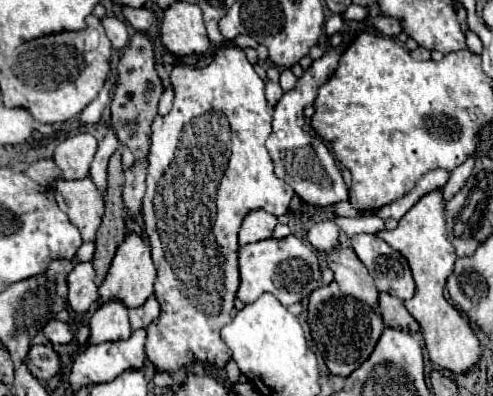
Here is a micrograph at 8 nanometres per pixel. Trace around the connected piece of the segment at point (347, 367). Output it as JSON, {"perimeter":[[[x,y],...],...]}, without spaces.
{"perimeter":[[[335,282],[311,292],[307,314],[309,314],[311,338],[321,350],[327,362],[327,368],[331,370],[331,374],[337,374],[343,378],[347,378],[353,370],[357,370],[371,356],[385,328],[377,310],[355,300],[353,296],[343,294]]]}

